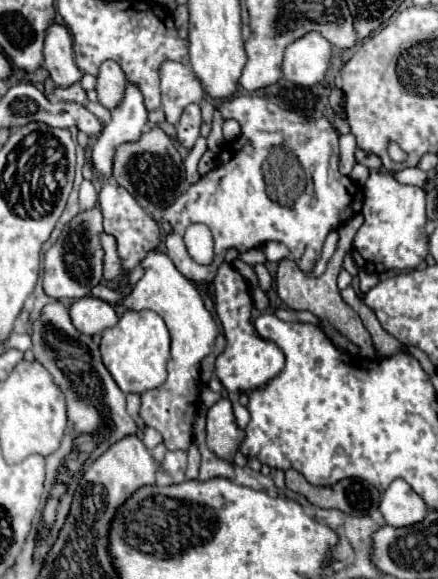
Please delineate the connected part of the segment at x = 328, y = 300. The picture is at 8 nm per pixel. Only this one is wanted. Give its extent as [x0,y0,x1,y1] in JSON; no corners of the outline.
[275,214,375,358]

